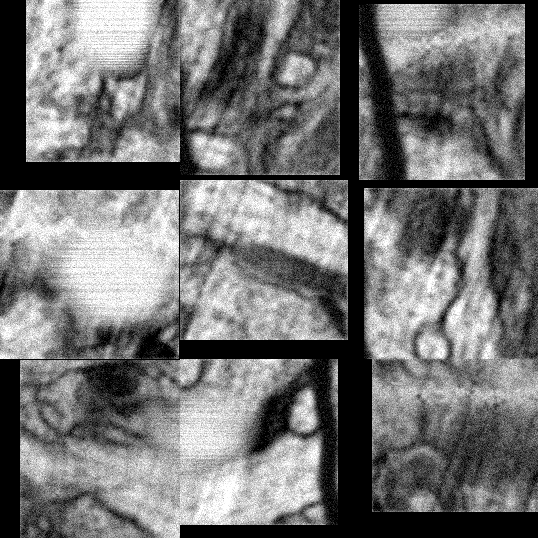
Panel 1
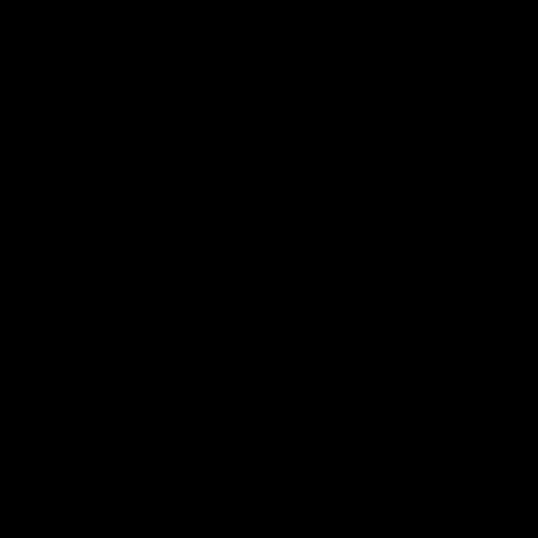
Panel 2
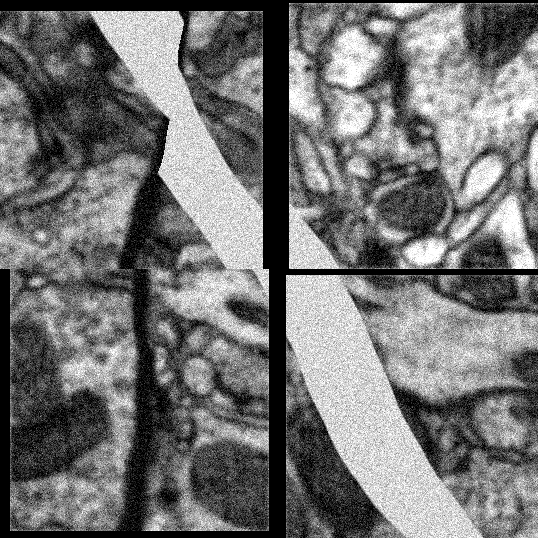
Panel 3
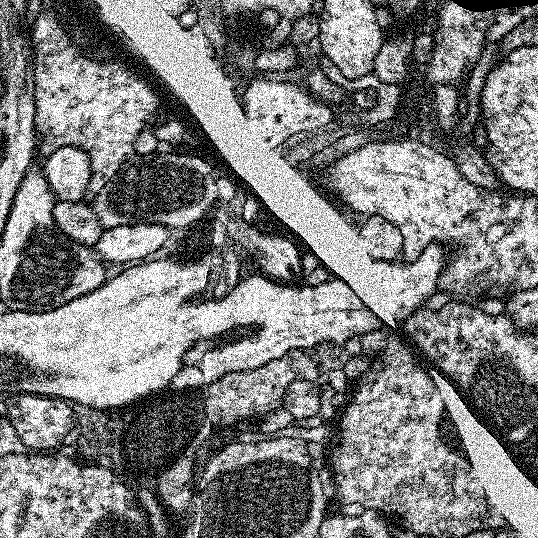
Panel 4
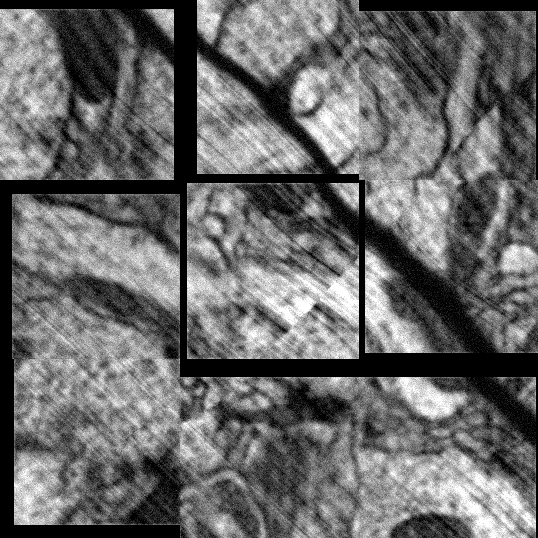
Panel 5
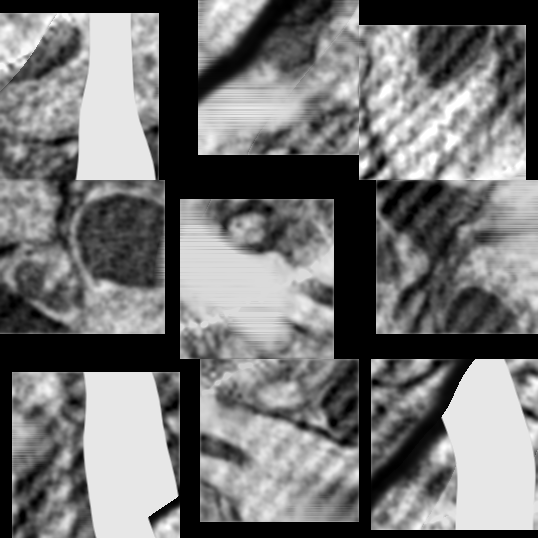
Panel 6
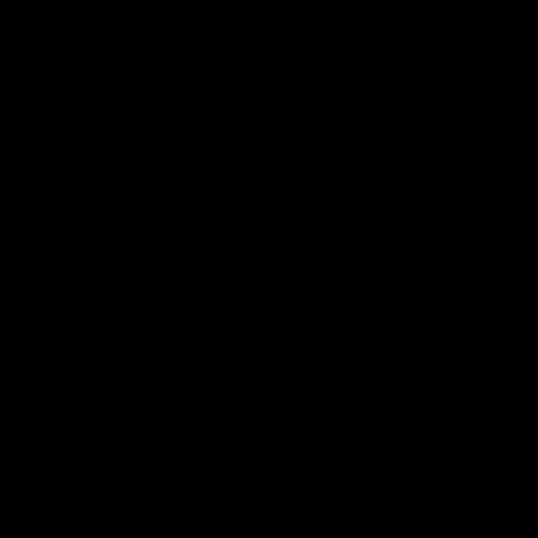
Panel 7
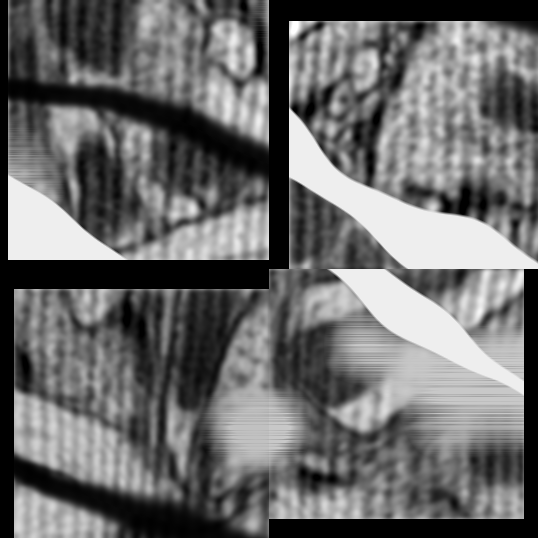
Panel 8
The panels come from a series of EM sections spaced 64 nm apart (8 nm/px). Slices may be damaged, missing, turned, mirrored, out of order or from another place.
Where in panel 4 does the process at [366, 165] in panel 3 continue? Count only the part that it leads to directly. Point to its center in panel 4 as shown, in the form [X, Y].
[223, 189]

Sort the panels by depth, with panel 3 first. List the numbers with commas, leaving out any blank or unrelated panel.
3, 4, 6, 8, 1, 5

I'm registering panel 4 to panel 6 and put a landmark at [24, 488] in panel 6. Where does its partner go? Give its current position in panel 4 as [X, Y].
[471, 104]

